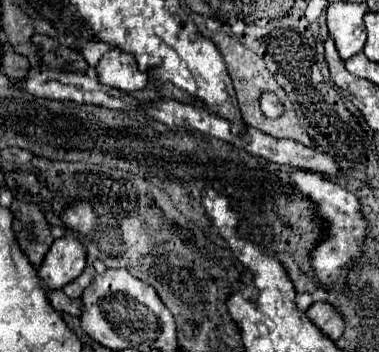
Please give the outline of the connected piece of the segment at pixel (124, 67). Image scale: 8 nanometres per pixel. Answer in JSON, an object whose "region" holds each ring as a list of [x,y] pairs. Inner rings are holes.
{"region":[[[112,48],[96,64],[98,80],[104,86],[116,88],[120,92],[134,92],[146,86],[148,74],[140,72],[132,54],[126,54],[118,48]]]}

